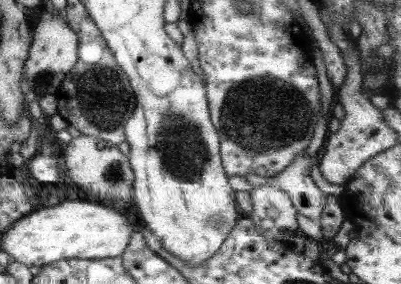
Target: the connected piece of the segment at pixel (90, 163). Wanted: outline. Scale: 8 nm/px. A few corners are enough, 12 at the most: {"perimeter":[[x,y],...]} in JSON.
{"perimeter":[[94,135],[63,151],[67,175],[91,201],[133,206],[134,171]]}

